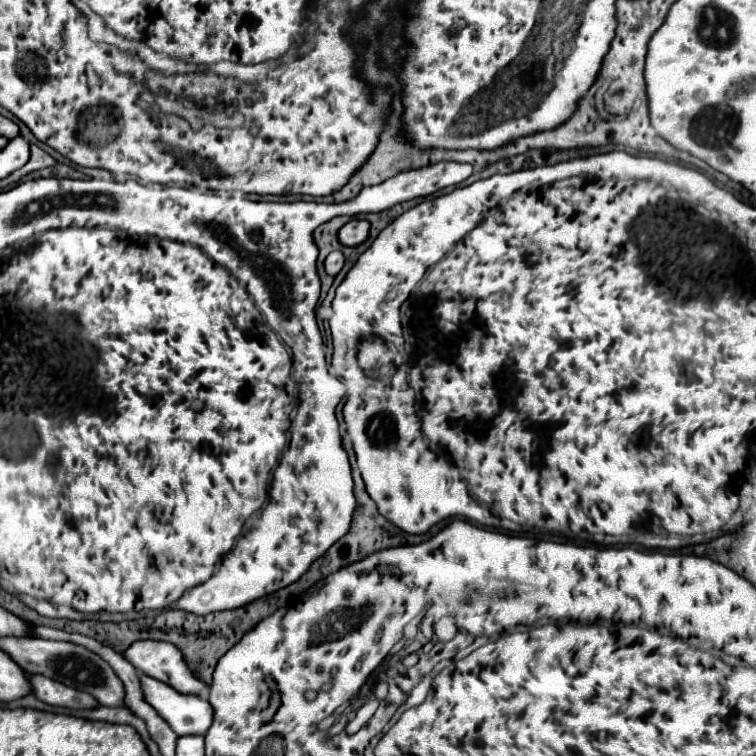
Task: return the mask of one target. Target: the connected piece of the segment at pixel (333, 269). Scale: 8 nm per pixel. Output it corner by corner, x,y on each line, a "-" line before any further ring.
334,251
334,253
328,255
328,259
326,259
326,273
334,277
334,275
340,273
342,265
344,265
344,255
342,255
340,251

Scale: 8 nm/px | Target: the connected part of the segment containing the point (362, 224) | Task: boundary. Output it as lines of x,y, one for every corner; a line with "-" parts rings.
352,219
352,221
348,221
348,223
338,231
338,239
340,239
340,243
346,245
346,247
356,247
356,245
360,245
362,241
366,241
368,229
370,229
368,221
364,221
364,219

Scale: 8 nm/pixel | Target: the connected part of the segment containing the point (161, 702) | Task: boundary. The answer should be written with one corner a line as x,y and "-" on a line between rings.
140,675
144,683
144,697
170,723
176,735
206,735
212,725
212,705
200,695
184,695
166,683

